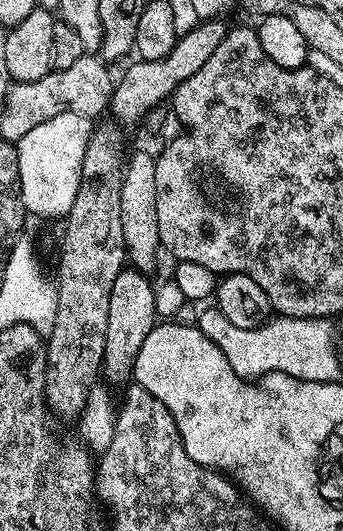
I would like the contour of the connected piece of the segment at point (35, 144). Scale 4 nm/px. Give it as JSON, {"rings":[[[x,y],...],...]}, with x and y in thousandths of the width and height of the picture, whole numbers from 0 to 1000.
{"rings":[[[201,209],[105,235],[105,243],[82,243],[76,256],[52,264],[52,347],[64,358],[64,384],[90,407],[178,414],[210,394],[239,339],[245,281],[265,245],[265,218]]]}

